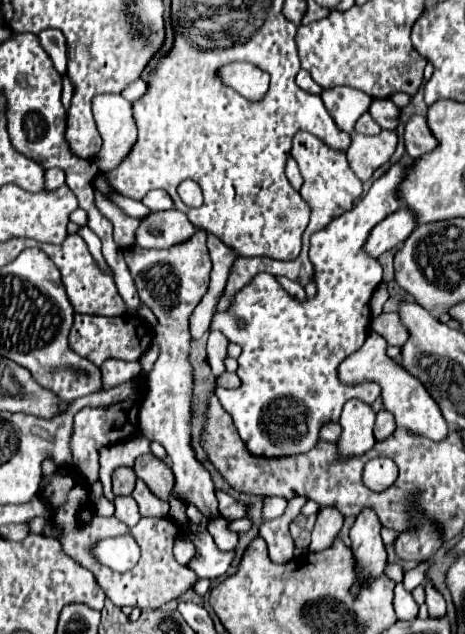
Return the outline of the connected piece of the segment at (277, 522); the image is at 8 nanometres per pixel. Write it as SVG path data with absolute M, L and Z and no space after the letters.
M303 497L291 499L281 517L265 521L261 525L259 535L267 541L269 557L271 557L273 563L287 563L287 561L291 561L295 557L295 545L293 545L293 539L291 539L291 533L289 533L289 525L299 515L305 501L307 499L303 499Z

